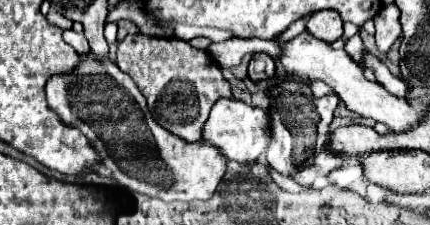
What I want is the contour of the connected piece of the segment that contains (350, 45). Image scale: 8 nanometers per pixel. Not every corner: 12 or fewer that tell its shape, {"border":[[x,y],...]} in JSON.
{"border":[[359,32],[346,41],[344,49],[360,63],[364,45]]}

